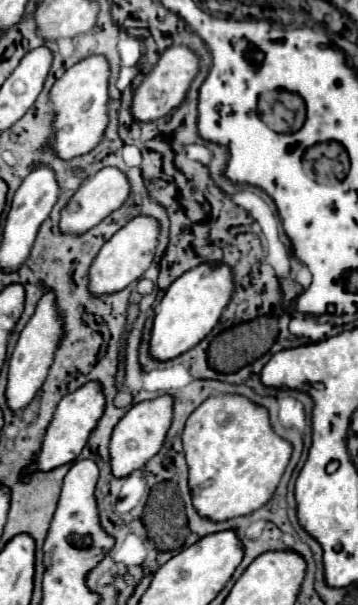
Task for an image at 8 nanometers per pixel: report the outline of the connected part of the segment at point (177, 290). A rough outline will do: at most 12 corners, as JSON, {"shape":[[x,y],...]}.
{"shape":[[203,261],[155,309],[153,357],[195,347],[235,291],[227,263]]}

